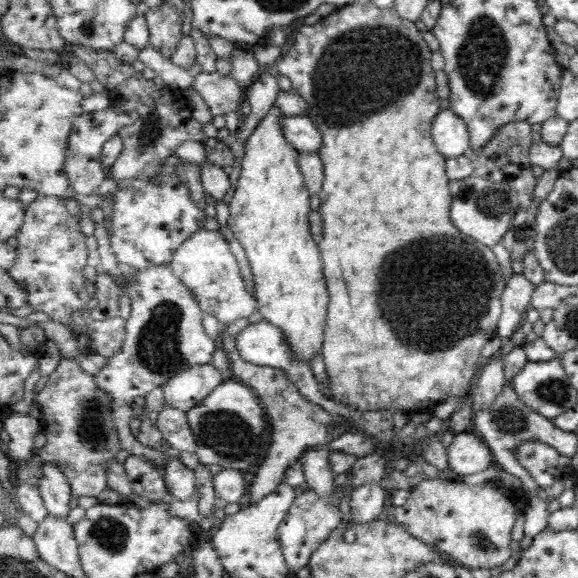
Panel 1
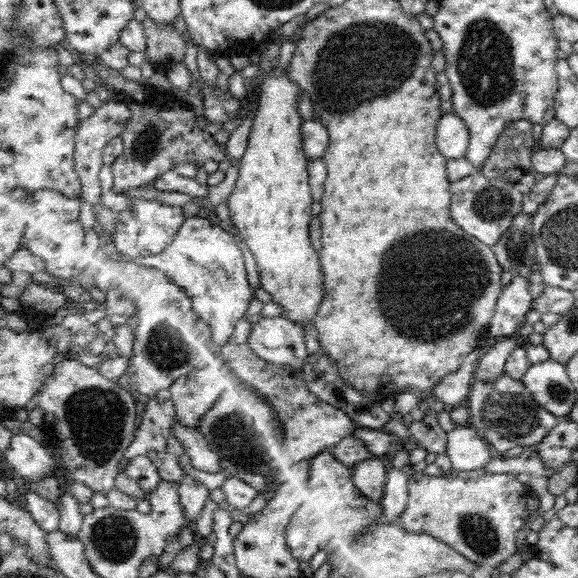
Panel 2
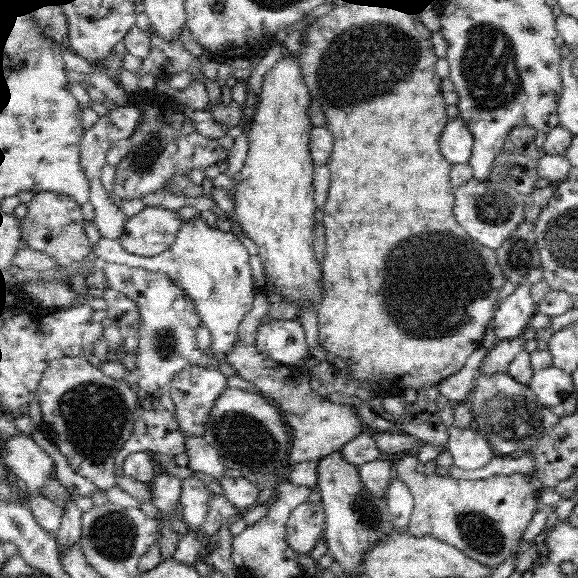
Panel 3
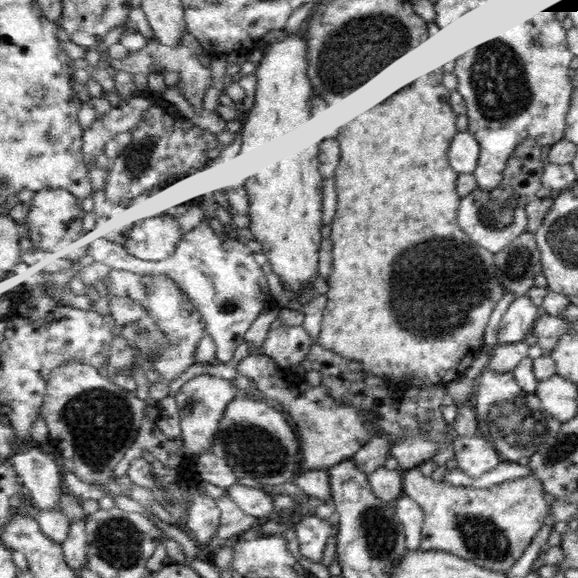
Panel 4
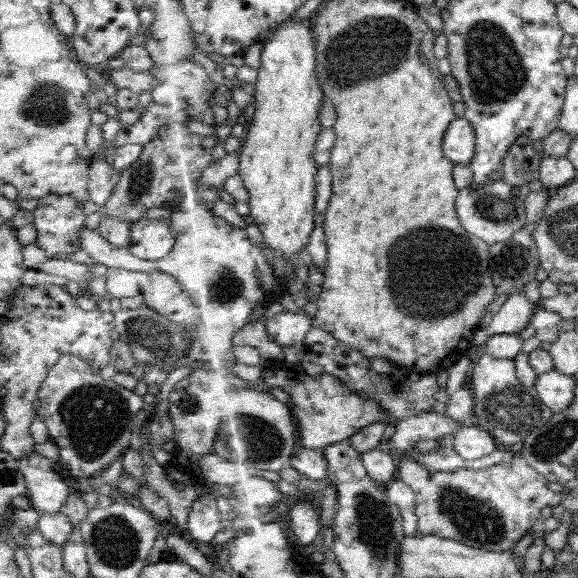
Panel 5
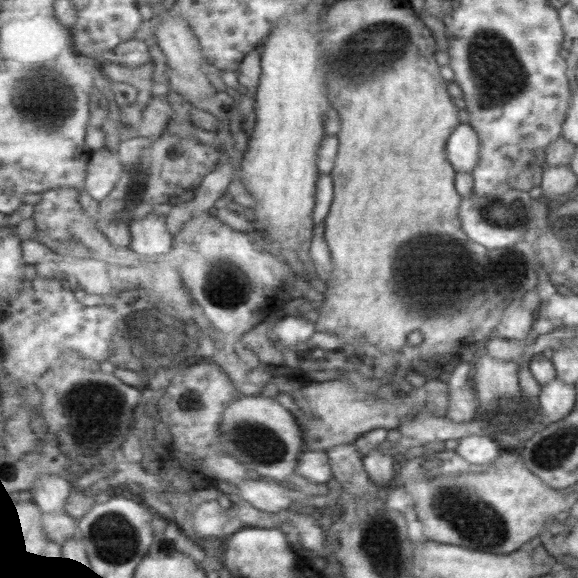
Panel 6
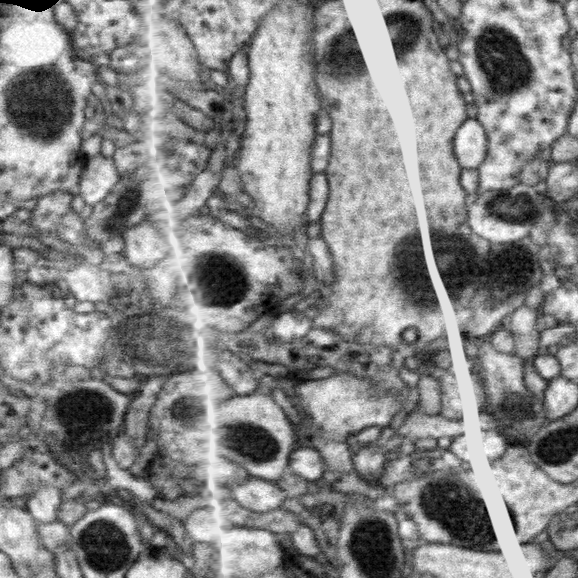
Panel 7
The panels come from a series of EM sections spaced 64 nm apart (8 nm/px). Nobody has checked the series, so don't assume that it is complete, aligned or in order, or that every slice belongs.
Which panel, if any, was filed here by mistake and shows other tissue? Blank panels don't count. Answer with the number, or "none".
none

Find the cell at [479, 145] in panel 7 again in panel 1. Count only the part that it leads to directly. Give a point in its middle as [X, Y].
[453, 138]

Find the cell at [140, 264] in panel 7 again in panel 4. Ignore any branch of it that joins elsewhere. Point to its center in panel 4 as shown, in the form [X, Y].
[154, 239]

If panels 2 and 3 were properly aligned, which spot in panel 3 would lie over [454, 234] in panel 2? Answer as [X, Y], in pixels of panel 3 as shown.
[457, 236]

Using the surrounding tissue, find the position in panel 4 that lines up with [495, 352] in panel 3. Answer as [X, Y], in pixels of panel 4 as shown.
[498, 357]

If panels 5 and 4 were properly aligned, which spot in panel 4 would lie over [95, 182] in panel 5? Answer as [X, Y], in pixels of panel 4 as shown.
[91, 172]

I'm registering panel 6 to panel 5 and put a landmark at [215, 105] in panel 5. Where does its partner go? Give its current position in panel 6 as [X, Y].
[216, 110]

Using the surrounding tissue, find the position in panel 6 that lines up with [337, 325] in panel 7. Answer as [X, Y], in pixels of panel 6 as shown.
[342, 328]

